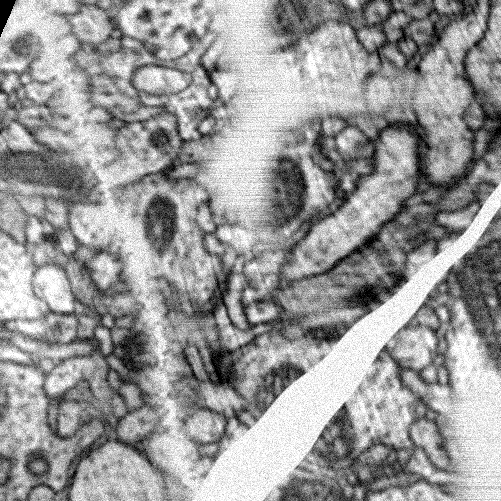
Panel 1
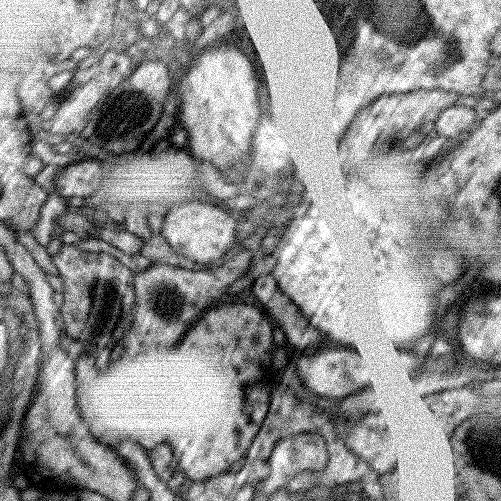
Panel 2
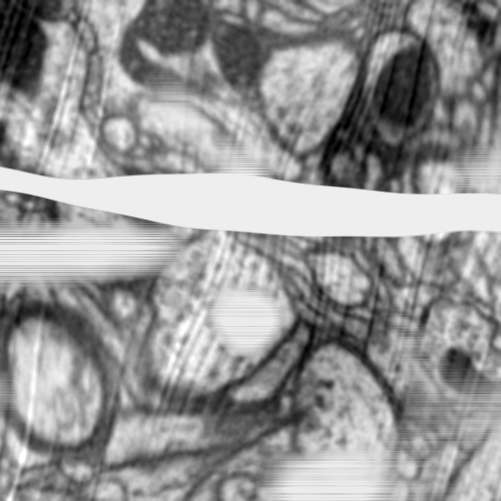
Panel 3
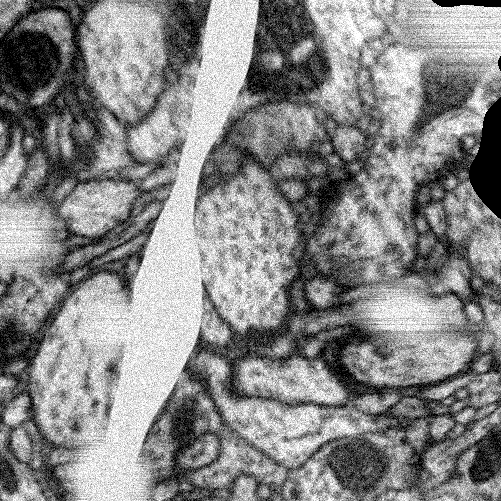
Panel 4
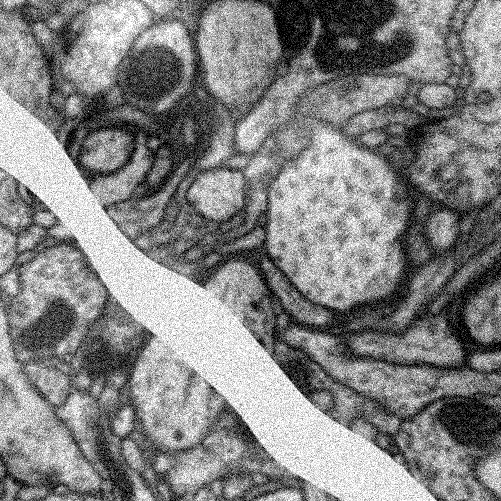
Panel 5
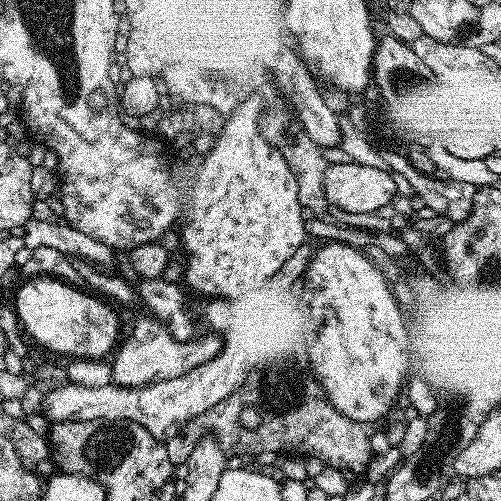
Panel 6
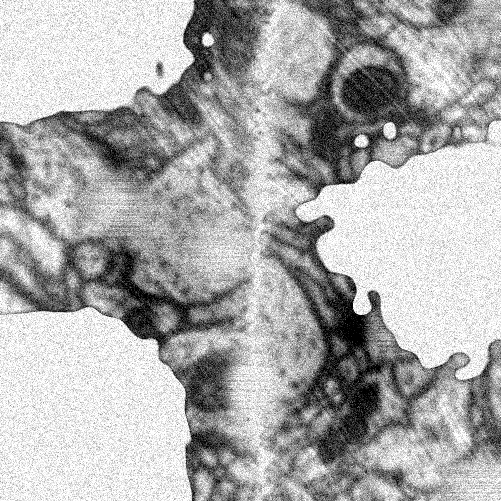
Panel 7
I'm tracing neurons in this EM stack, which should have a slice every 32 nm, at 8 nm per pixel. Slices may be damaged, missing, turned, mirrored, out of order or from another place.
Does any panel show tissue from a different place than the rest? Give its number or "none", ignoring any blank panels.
1

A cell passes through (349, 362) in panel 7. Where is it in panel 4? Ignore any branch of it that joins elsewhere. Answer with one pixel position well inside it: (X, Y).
(4, 387)

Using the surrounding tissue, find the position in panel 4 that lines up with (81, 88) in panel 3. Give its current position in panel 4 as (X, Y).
(381, 104)

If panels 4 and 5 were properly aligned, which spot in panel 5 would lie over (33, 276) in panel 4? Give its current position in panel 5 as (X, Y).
(165, 259)

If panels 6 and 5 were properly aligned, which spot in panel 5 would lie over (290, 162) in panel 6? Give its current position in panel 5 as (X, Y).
(274, 171)

